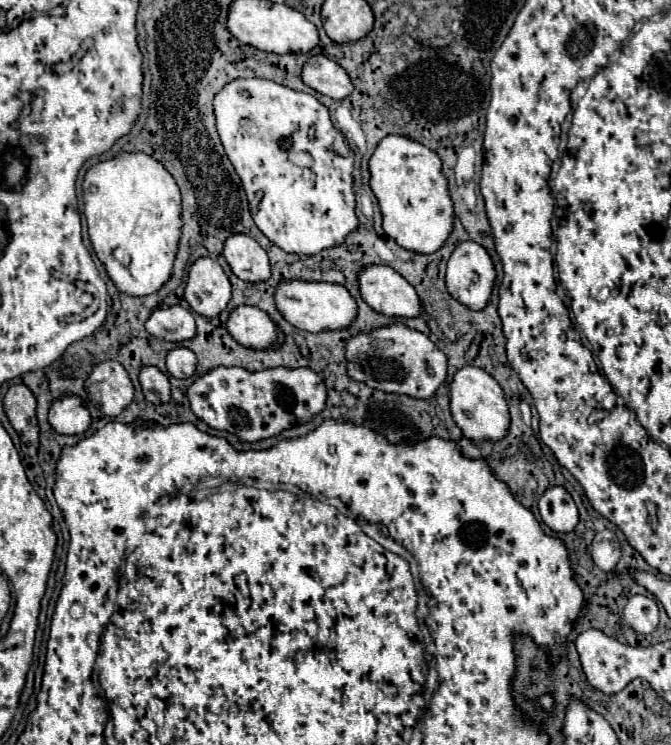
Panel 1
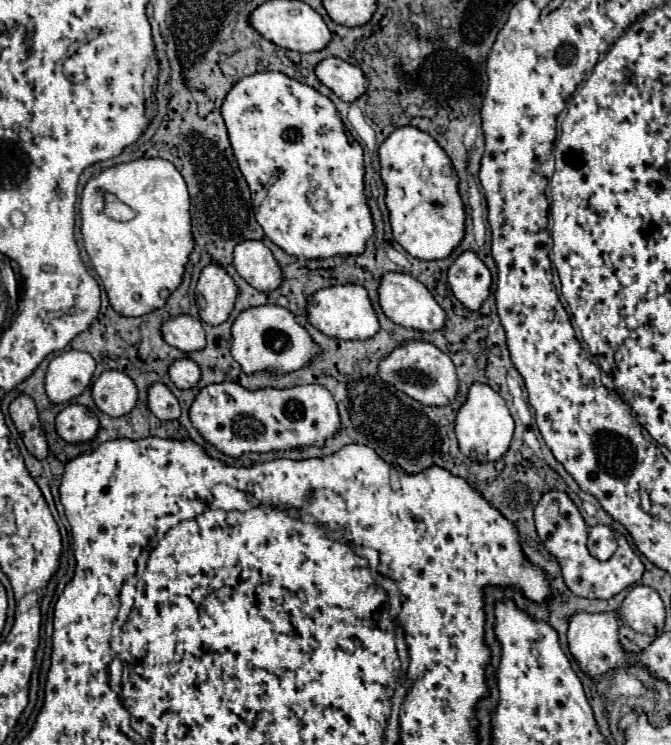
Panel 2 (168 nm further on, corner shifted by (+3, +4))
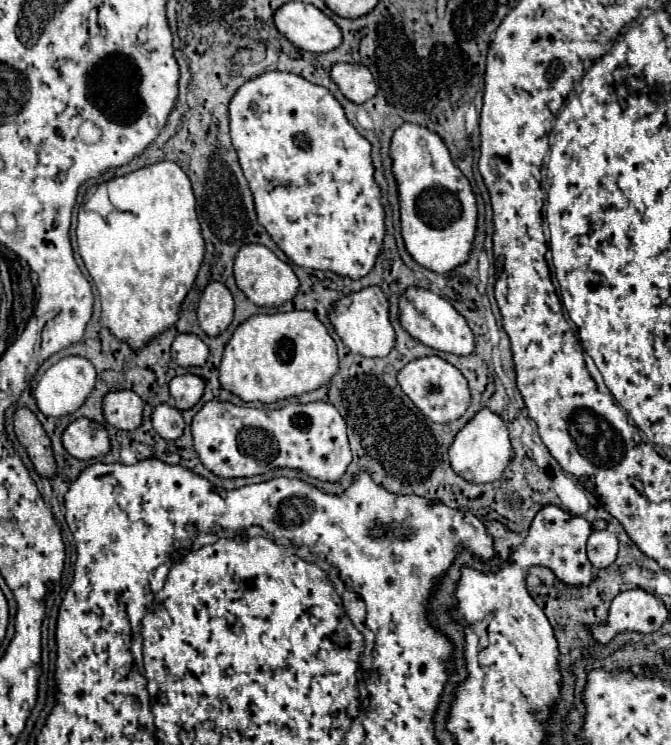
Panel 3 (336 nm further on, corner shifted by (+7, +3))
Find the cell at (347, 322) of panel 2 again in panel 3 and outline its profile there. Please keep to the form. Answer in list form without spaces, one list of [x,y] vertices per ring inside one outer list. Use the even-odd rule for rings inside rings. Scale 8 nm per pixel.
[[[366,287],[336,301],[330,313],[330,321],[352,353],[362,357],[386,357],[394,349],[396,333],[390,323],[390,303],[380,287]]]

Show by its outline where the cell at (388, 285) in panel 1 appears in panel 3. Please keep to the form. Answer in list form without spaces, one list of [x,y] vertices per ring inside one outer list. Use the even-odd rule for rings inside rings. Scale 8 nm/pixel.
[[[410,287],[406,293],[402,293],[400,297],[400,323],[402,327],[420,343],[444,351],[444,353],[454,353],[454,355],[472,355],[476,341],[474,341],[474,333],[468,327],[466,319],[440,295],[436,295],[434,291],[428,289],[418,289],[418,287]]]

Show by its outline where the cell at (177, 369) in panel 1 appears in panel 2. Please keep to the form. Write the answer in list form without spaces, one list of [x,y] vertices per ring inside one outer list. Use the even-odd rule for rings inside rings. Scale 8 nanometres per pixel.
[[[180,358],[180,360],[174,360],[170,364],[170,380],[178,386],[178,388],[192,388],[196,386],[196,382],[200,380],[200,368],[188,360],[188,358]]]

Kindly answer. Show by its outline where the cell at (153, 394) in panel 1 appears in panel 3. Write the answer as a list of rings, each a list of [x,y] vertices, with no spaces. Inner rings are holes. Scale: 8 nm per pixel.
[[[166,403],[158,405],[152,413],[152,425],[160,437],[166,441],[176,441],[184,433],[184,419],[182,413],[176,407],[170,407]]]

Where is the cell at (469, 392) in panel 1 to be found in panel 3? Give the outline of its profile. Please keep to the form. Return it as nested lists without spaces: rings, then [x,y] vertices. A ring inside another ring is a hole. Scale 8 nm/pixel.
[[[486,407],[480,409],[480,413],[472,421],[468,421],[468,425],[460,429],[460,433],[456,435],[454,443],[450,445],[448,457],[454,473],[470,483],[482,485],[500,479],[512,457],[512,445],[510,445],[506,423],[490,409]]]

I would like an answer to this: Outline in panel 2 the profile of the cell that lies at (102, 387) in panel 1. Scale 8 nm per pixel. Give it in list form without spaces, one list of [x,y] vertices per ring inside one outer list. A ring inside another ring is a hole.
[[[108,370],[102,372],[92,384],[92,398],[104,414],[124,416],[134,408],[138,400],[138,392],[132,380],[124,376],[124,372]]]

